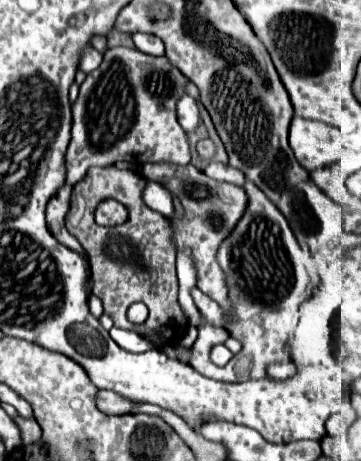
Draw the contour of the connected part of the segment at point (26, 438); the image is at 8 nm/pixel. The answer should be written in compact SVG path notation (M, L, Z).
M18 416L14 420L18 420L18 428L20 428L20 436L22 436L24 444L36 444L36 442L40 442L40 434L42 432L40 432L40 426L36 424L34 418L26 420L26 418Z

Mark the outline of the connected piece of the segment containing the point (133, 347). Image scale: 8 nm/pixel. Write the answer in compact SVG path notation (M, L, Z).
M112 328L110 330L110 336L112 340L124 348L124 350L130 350L132 353L142 353L146 350L155 348L153 344L150 344L148 340L138 336L136 332L128 332L128 330L120 330L120 328Z

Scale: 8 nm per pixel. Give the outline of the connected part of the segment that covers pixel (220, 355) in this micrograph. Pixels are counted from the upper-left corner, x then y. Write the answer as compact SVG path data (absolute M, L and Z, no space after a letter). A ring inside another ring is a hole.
M216 344L216 346L212 348L212 362L214 362L216 366L228 364L230 358L232 358L232 352L230 352L224 344Z

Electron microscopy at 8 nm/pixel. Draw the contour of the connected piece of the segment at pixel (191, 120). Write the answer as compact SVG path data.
M184 94L178 104L176 104L176 116L178 116L178 122L180 126L184 128L184 132L194 132L198 122L200 122L200 114L198 114L198 108L196 108L196 100L188 94Z

